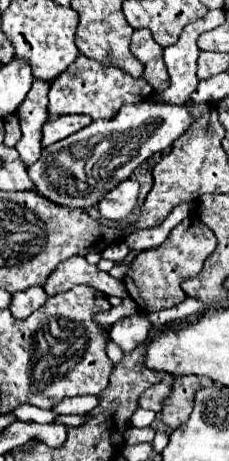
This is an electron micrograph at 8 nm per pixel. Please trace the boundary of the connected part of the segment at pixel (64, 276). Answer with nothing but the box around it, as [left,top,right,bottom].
[43,257,127,299]

